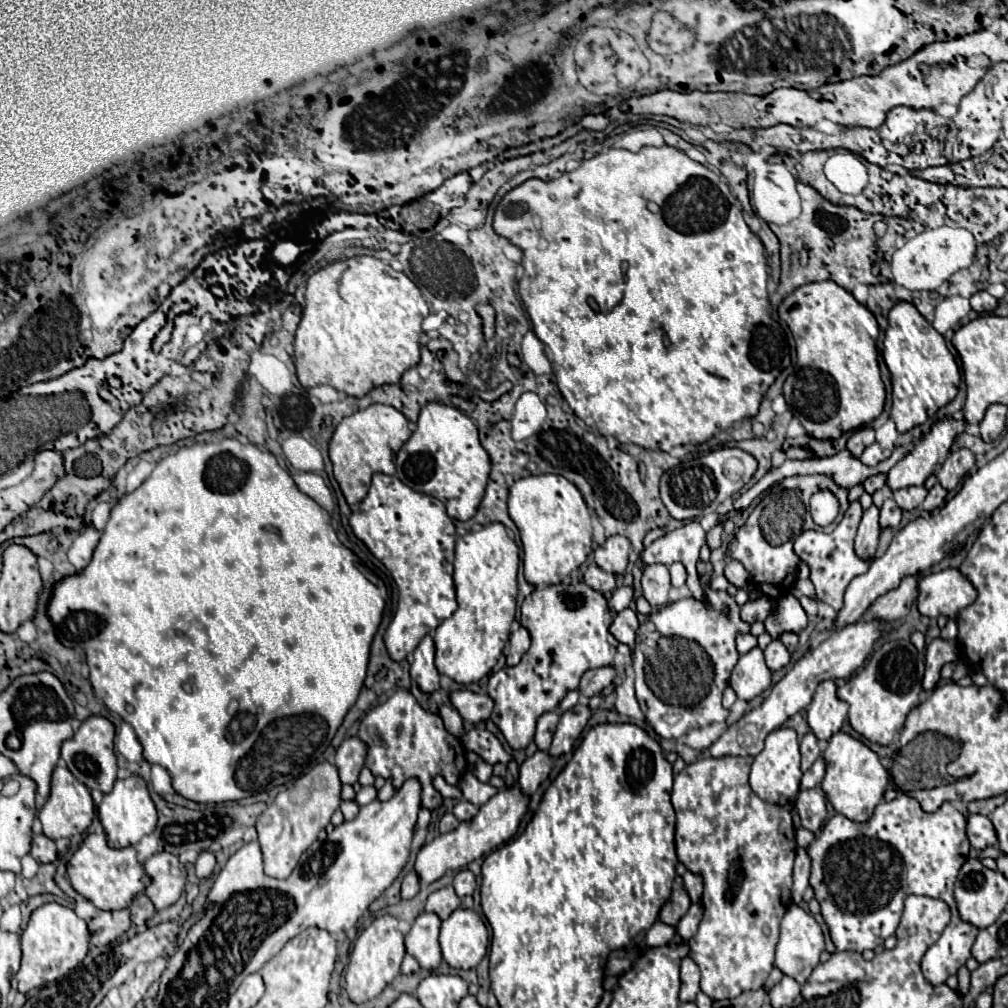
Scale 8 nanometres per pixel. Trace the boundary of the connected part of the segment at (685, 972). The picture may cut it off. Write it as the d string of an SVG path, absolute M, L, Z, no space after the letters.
M685 957L681 961L681 991L679 991L679 1001L689 1003L695 1001L695 995L699 993L699 967L691 957Z

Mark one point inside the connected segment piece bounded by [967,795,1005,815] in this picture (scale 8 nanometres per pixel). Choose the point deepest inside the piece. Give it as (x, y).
(984, 807)

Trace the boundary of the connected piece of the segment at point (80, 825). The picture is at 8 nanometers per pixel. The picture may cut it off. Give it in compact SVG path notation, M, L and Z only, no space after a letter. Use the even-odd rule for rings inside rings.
M57 767L53 771L51 795L45 803L45 807L39 811L39 819L43 823L43 833L51 839L61 839L61 837L69 839L75 833L85 833L93 821L93 815L95 815L95 805L91 799L91 791L81 781L77 781L67 767Z

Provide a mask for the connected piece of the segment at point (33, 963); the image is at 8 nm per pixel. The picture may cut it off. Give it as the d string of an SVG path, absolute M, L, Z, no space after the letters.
M45 903L37 907L31 913L31 919L27 923L27 929L21 935L21 969L13 977L11 985L19 993L27 993L35 987L41 987L45 983L57 981L68 975L72 970L78 967L87 951L89 951L89 927L83 919L75 915L73 909L63 907L59 903Z

